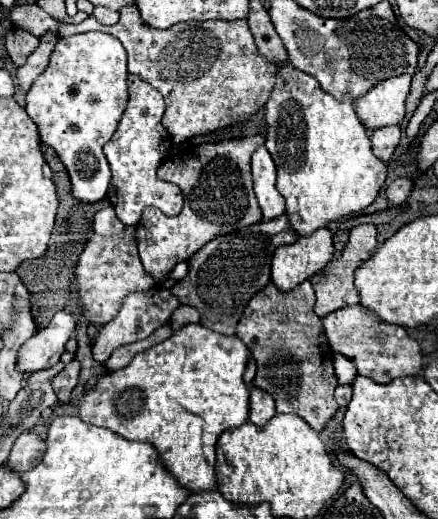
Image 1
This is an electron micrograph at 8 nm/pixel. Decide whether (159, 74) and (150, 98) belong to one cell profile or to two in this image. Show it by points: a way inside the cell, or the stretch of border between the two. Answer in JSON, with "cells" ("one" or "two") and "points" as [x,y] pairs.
{"cells":"two","points":[[129,72],[138,75],[138,77],[150,83],[152,87],[155,87],[162,94],[165,101],[165,113],[161,122],[171,135],[174,145]]}

